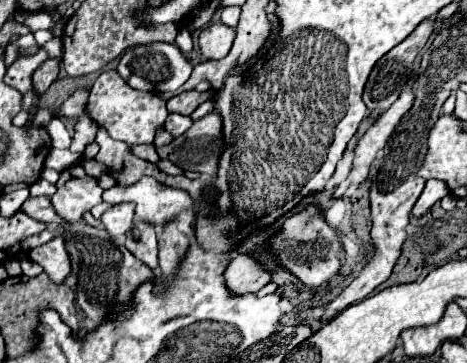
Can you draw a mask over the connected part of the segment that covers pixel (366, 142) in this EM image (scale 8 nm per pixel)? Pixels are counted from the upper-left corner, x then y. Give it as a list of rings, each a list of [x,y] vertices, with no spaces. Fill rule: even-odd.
[[[413,75],[401,89],[401,95],[399,99],[385,111],[381,113],[373,125],[363,133],[363,137],[357,141],[357,147],[355,147],[355,157],[353,157],[353,167],[347,175],[345,181],[341,181],[337,187],[335,187],[335,193],[333,197],[343,197],[345,191],[349,189],[349,185],[361,185],[367,177],[369,177],[369,171],[373,167],[373,161],[377,159],[379,151],[387,145],[391,133],[395,131],[395,127],[399,125],[401,117],[405,115],[405,111],[411,109],[413,105],[413,85],[415,85],[415,79],[417,75]]]

